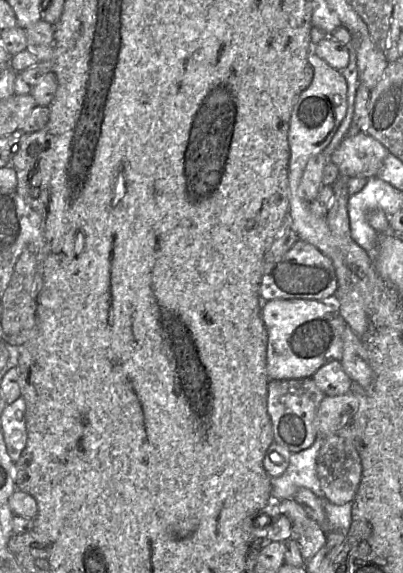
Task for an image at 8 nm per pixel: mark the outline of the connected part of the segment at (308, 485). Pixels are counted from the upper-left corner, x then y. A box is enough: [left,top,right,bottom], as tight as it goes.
[272,438,324,500]

